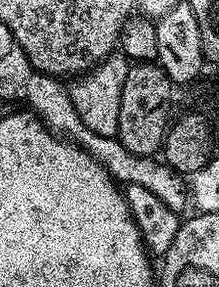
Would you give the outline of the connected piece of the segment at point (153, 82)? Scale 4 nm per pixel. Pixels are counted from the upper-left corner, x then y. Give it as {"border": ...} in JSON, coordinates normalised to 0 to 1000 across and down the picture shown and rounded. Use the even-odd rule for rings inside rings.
{"border":[[[621,220],[589,237],[557,303],[557,373],[539,373],[539,456],[525,470],[575,526],[635,547],[712,547],[744,523],[749,477],[790,404],[785,321],[785,279],[721,220]]]}

